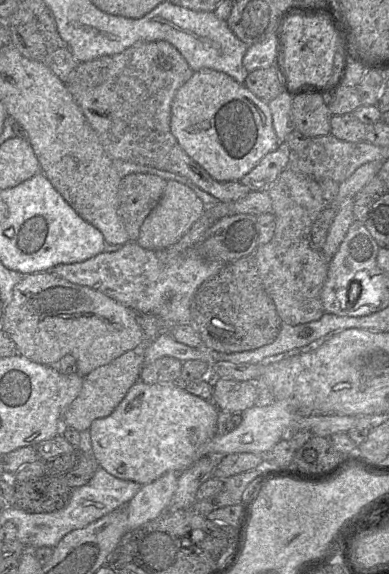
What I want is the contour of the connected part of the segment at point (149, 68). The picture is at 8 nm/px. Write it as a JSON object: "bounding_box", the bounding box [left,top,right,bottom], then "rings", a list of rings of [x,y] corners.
{"bounding_box":[66,42,250,202],"rings":[[[137,42],[123,52],[78,63],[66,85],[89,125],[112,159],[181,175],[221,202],[237,201],[250,189],[240,181],[219,182],[193,161],[181,148],[170,130],[171,104],[176,91],[190,79],[194,71],[180,52],[169,42]]]}

